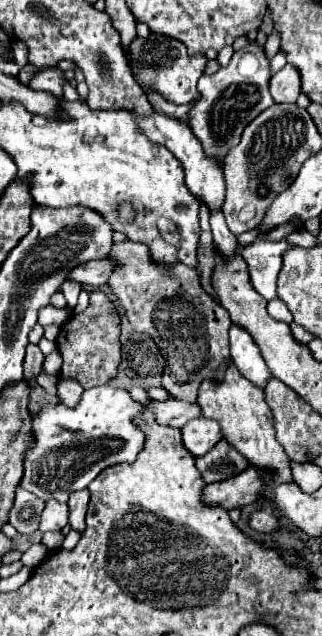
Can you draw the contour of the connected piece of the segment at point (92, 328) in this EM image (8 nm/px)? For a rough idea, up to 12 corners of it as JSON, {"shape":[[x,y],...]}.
{"shape":[[97,290],[59,332],[61,378],[115,378],[119,314]]}

